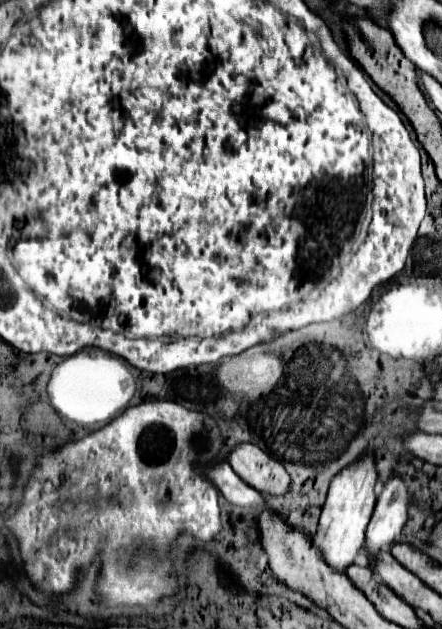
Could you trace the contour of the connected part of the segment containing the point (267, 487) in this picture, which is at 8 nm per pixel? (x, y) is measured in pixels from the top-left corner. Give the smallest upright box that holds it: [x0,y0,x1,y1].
[229,443,289,495]

